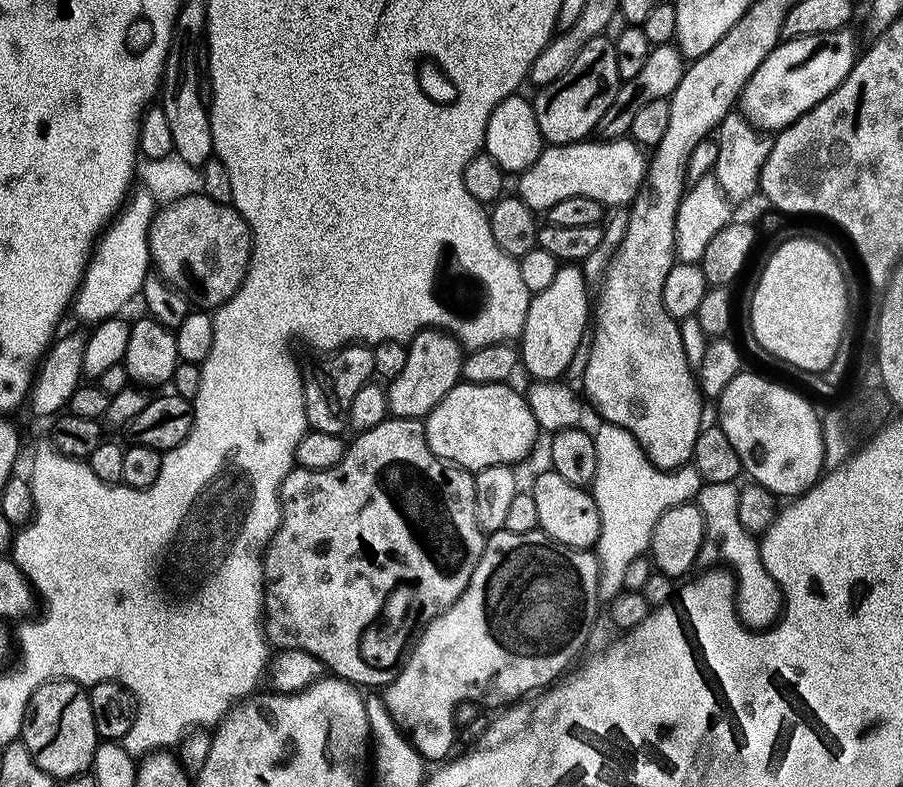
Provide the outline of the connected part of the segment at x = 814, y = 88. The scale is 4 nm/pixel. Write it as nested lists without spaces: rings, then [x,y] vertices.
[[[841,30],[821,36],[799,36],[777,44],[740,92],[738,108],[744,119],[757,130],[775,134],[790,127],[815,104],[821,104],[846,79],[858,59],[856,40],[850,33]]]

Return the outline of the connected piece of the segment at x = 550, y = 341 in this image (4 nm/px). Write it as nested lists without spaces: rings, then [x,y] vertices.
[[[564,262],[557,267],[550,286],[529,299],[526,326],[518,341],[518,356],[533,381],[559,381],[567,373],[575,351],[585,343],[584,331],[590,328],[588,289],[590,283],[584,277],[583,267],[576,262]]]

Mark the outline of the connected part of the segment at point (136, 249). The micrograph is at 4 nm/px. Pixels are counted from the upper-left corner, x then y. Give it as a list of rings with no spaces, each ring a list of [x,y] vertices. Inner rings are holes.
[[[136,190],[131,193],[130,199],[125,203],[118,218],[113,219],[106,231],[101,235],[90,259],[88,267],[84,270],[84,280],[80,284],[80,291],[76,293],[74,312],[80,320],[99,322],[123,313],[123,308],[132,299],[141,295],[144,287],[144,277],[150,272],[150,257],[148,254],[148,231],[158,211],[158,201],[145,190]]]

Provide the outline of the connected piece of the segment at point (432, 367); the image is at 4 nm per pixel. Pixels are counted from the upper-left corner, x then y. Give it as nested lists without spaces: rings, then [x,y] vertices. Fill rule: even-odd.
[[[425,330],[416,333],[408,344],[406,366],[387,385],[388,410],[393,417],[402,420],[420,420],[446,398],[446,394],[456,384],[461,383],[460,366],[462,348],[455,339],[440,330]]]

